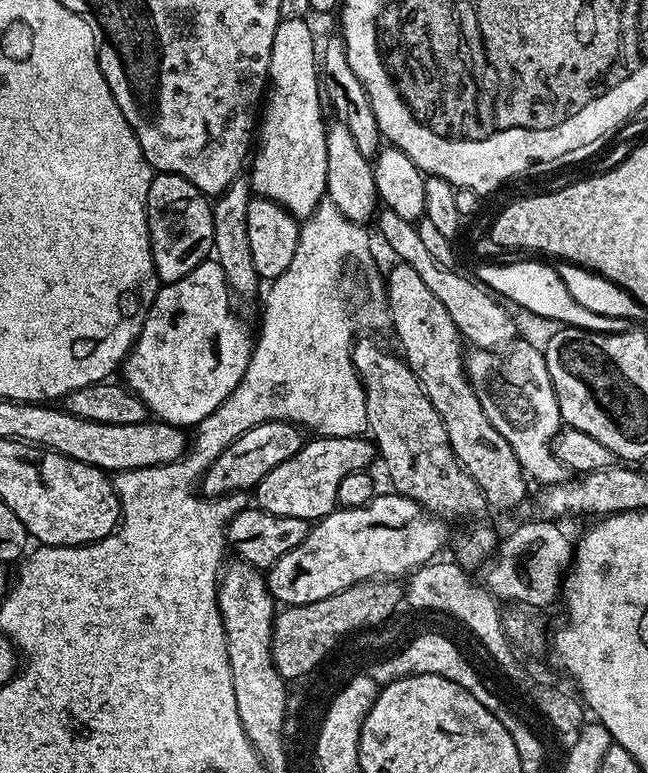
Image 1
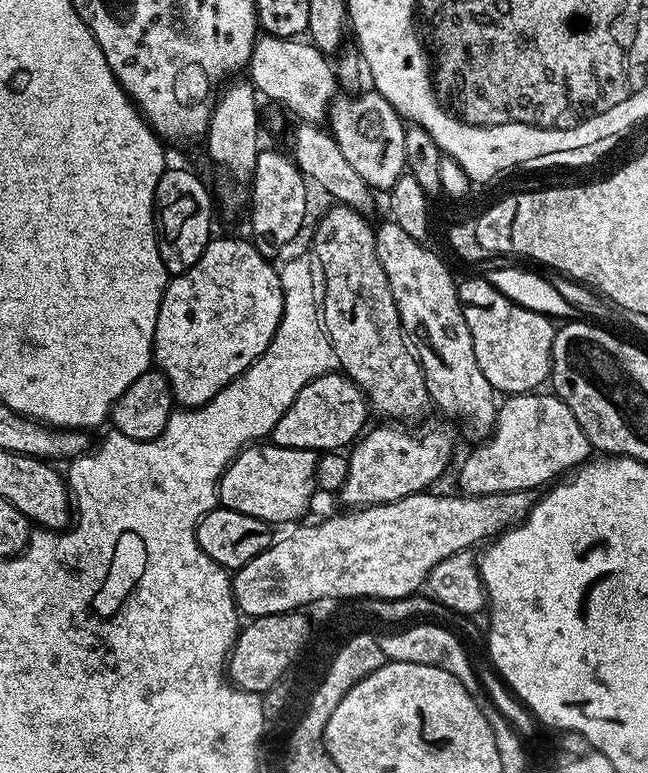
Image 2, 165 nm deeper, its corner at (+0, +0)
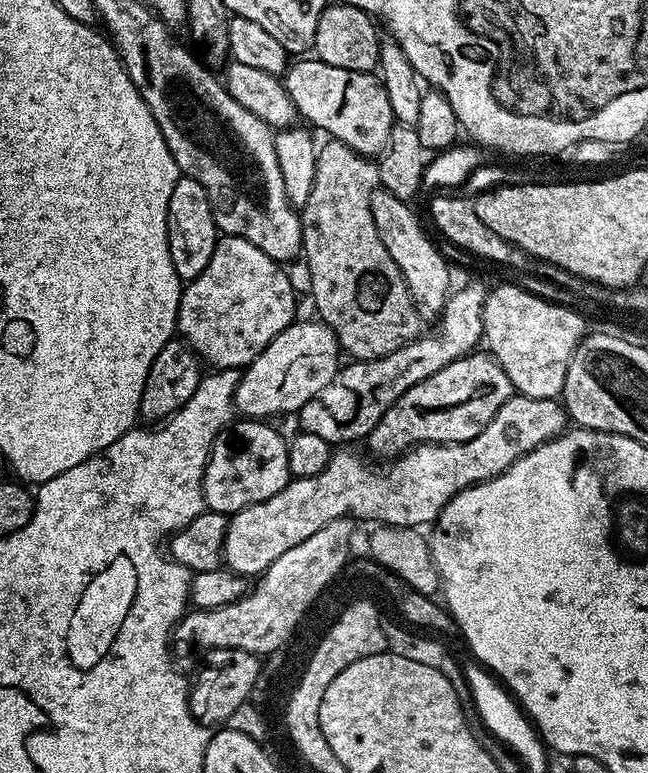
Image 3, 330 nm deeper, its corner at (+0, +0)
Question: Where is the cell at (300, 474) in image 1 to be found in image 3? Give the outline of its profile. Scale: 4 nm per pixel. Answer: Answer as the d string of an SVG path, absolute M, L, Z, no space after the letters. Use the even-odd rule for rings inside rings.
M240 418L224 431L217 432L204 471L207 511L240 512L258 502L266 502L266 498L274 498L274 494L293 479L288 461L288 440L280 437L268 424L271 423L260 418Z

